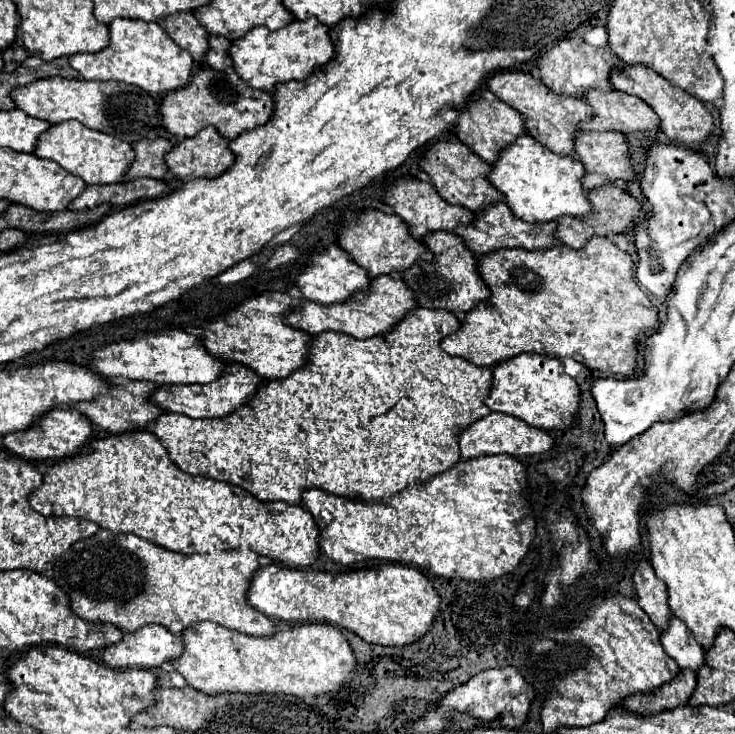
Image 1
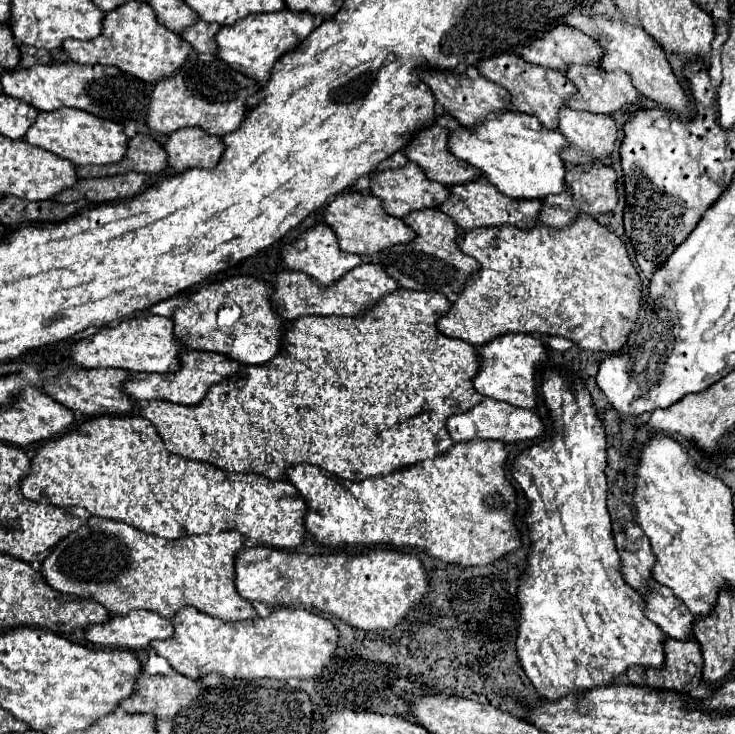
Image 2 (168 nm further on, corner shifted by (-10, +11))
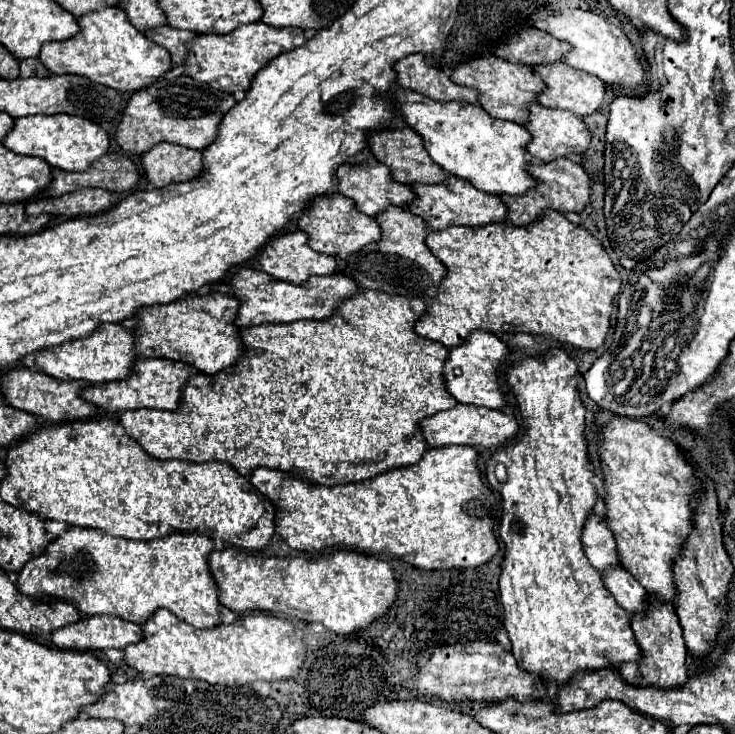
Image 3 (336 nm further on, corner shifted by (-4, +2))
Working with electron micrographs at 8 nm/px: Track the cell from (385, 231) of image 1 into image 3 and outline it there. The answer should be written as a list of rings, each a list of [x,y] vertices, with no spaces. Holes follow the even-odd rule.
[[[342,194],[314,198],[308,204],[308,208],[304,210],[304,214],[298,218],[298,226],[302,232],[306,232],[310,236],[312,250],[316,250],[320,254],[328,254],[328,256],[358,252],[362,246],[368,246],[382,238],[380,224],[374,218],[358,212],[354,200],[350,200]]]

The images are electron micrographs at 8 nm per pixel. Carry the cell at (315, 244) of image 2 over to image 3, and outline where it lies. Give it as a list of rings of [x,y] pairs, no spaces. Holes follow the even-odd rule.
[[[300,230],[272,238],[264,246],[264,250],[260,254],[260,264],[262,264],[262,270],[266,274],[270,274],[270,276],[274,276],[278,280],[286,280],[290,284],[302,284],[302,282],[306,282],[314,274],[326,276],[326,274],[334,274],[334,270],[336,270],[336,260],[332,256],[314,252],[310,248],[308,234],[306,232],[300,232]]]

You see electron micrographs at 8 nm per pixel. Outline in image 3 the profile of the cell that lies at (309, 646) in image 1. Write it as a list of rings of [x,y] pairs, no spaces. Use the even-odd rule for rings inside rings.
[[[158,610],[142,630],[144,640],[124,648],[128,666],[152,676],[180,676],[224,686],[242,686],[256,680],[290,680],[298,676],[308,652],[290,620],[266,614],[246,614],[234,624],[198,630],[178,620],[170,610]]]

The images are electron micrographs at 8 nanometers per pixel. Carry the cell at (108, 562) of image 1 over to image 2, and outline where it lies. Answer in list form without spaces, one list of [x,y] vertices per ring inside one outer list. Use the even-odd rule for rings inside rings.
[[[90,517],[86,525],[82,525],[76,533],[70,533],[54,547],[54,551],[42,561],[40,575],[44,581],[66,595],[76,595],[84,599],[94,599],[108,613],[126,615],[132,609],[154,611],[160,617],[170,619],[176,609],[194,605],[202,613],[210,617],[218,617],[222,621],[244,621],[252,619],[256,611],[248,601],[244,601],[234,587],[234,553],[242,547],[242,535],[238,531],[220,531],[212,535],[192,535],[180,539],[160,539],[148,533],[142,533],[136,527],[128,527],[120,521]]]

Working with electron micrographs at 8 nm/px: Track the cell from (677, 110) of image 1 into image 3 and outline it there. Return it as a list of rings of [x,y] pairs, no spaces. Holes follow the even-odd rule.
[[[566,10],[566,12],[556,12],[548,20],[548,32],[572,44],[572,50],[564,56],[564,62],[576,70],[582,70],[586,74],[602,78],[606,84],[618,84],[626,86],[630,90],[638,90],[646,84],[646,72],[642,66],[642,60],[636,56],[636,50],[630,42],[630,38],[622,32],[622,28],[614,26],[606,18],[600,18],[592,12],[584,10]]]

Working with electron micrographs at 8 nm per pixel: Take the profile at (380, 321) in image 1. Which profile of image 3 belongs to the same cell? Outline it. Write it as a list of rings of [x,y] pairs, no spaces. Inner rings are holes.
[[[244,268],[232,280],[232,292],[240,298],[240,310],[236,318],[236,326],[248,328],[258,324],[286,324],[296,320],[326,320],[334,314],[340,302],[360,294],[360,286],[342,274],[332,276],[314,276],[308,278],[304,284],[294,286],[290,282],[282,282],[278,278],[270,278],[260,270]]]

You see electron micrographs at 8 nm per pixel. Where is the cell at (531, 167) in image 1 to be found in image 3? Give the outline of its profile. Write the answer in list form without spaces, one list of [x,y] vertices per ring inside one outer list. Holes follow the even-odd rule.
[[[404,88],[394,90],[394,100],[400,104],[400,114],[406,124],[422,136],[432,160],[448,174],[464,178],[474,188],[496,196],[522,196],[538,186],[528,170],[530,156],[526,146],[530,144],[530,132],[524,126],[492,118],[480,104],[440,104]]]

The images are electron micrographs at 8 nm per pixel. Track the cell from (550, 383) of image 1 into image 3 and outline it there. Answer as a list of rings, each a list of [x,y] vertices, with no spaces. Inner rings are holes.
[[[476,330],[470,340],[466,340],[462,346],[450,348],[450,356],[444,366],[444,378],[448,392],[458,398],[462,404],[474,404],[474,406],[486,406],[500,410],[506,404],[506,396],[502,392],[502,366],[506,358],[510,356],[510,348],[492,332]]]

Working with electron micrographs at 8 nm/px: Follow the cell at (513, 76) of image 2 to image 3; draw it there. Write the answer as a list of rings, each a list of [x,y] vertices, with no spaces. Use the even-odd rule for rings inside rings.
[[[484,56],[484,58],[476,58],[476,60],[460,64],[454,70],[452,80],[456,84],[476,88],[480,92],[480,96],[478,96],[480,106],[490,116],[500,118],[500,120],[512,120],[516,124],[526,124],[528,122],[530,106],[538,100],[538,96],[544,88],[544,80],[540,78],[538,72],[534,72],[528,66],[512,64],[512,62],[508,62],[504,58],[496,58],[496,56]]]

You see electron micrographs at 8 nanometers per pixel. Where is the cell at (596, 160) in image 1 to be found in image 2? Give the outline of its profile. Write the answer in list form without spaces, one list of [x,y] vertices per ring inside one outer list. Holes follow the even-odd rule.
[[[562,107],[558,111],[558,131],[570,143],[568,149],[560,151],[562,161],[568,167],[594,163],[600,157],[608,157],[616,143],[616,123],[610,115]]]

